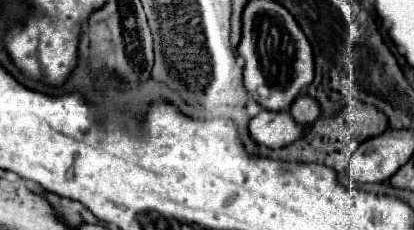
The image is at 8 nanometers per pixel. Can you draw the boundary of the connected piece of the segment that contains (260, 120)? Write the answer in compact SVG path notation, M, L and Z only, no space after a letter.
M262 110L250 120L250 134L254 142L264 144L268 148L282 148L288 146L290 142L298 140L302 132L306 130L300 122L292 118L290 112L272 112L272 110Z

